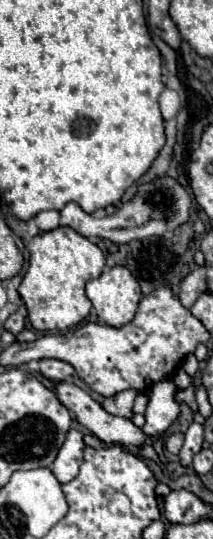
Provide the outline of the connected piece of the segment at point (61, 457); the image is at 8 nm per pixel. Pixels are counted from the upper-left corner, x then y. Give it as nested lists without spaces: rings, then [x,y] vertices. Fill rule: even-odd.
[[[70,429],[66,435],[64,445],[58,451],[58,457],[54,459],[52,473],[60,483],[68,483],[78,475],[80,463],[82,463],[82,451],[84,451],[84,441],[82,433],[76,429]]]

